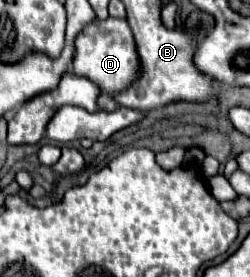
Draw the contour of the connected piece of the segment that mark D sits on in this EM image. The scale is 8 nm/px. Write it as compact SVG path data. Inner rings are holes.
M109 16L105 20L87 24L75 38L73 72L78 76L89 76L100 88L101 94L97 102L99 110L115 110L117 102L113 100L113 94L126 90L139 76L139 58L133 48L133 34L127 20Z

